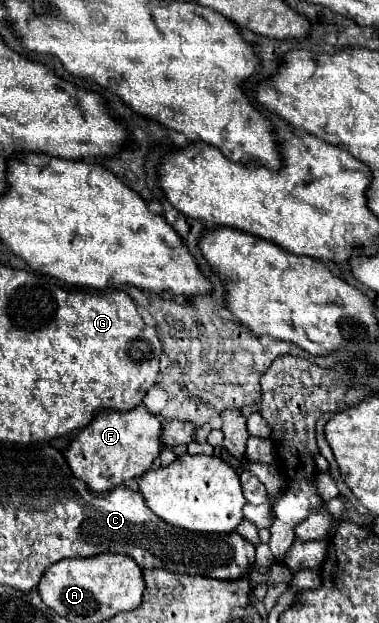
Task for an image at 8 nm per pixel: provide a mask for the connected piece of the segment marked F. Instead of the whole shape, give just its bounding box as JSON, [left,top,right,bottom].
[64,405,160,493]

